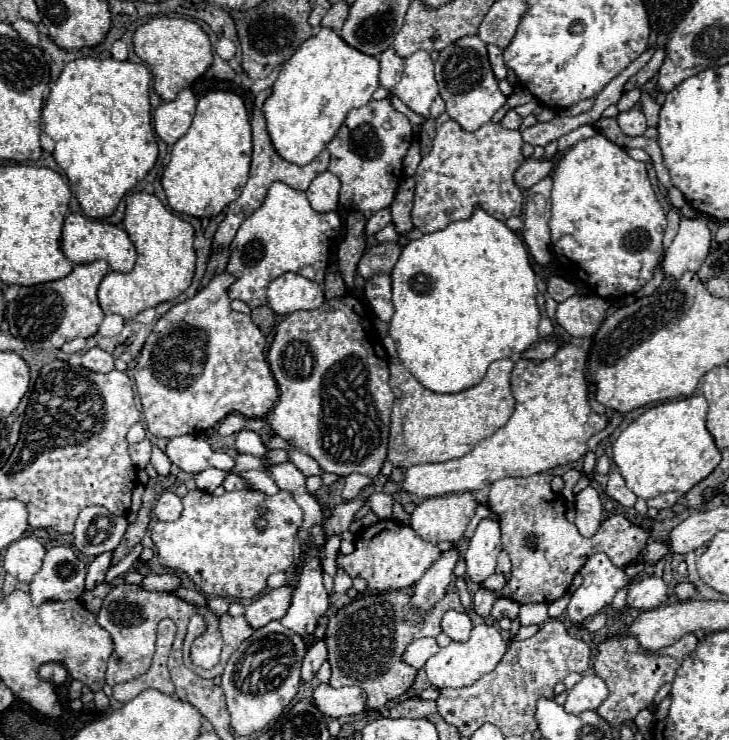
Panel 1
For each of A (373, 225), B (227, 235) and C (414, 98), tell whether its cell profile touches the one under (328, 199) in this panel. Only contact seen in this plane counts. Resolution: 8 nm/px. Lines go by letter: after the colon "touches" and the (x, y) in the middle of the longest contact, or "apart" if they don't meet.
A: apart
B: touches (314, 178)
C: apart

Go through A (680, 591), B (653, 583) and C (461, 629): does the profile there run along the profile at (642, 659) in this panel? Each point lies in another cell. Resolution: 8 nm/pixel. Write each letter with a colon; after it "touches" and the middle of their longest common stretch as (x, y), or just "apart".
A: apart
B: apart
C: apart

